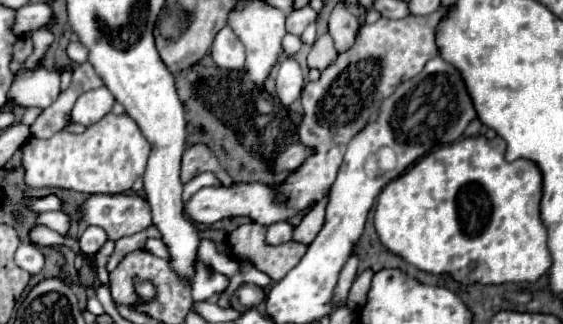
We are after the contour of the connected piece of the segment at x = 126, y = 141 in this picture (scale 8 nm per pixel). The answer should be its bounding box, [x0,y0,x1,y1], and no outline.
[23,112,149,194]

